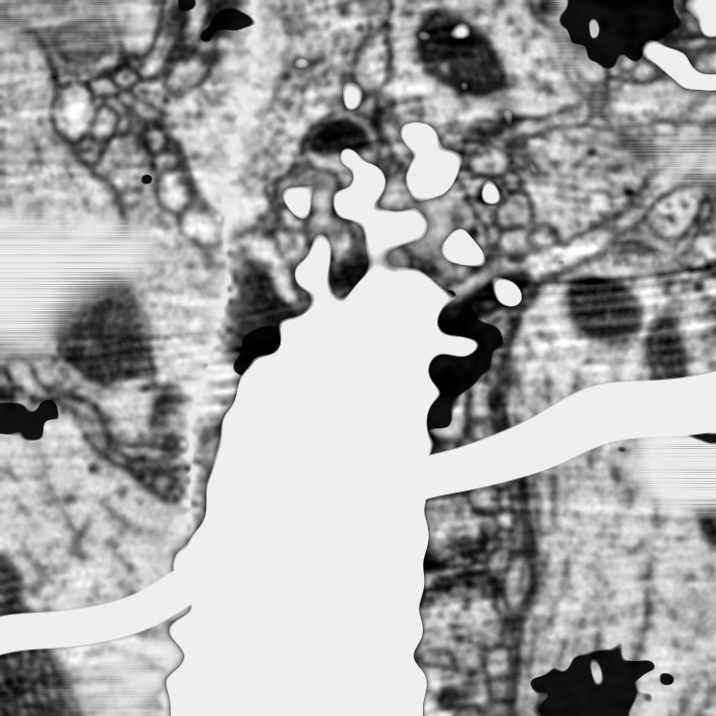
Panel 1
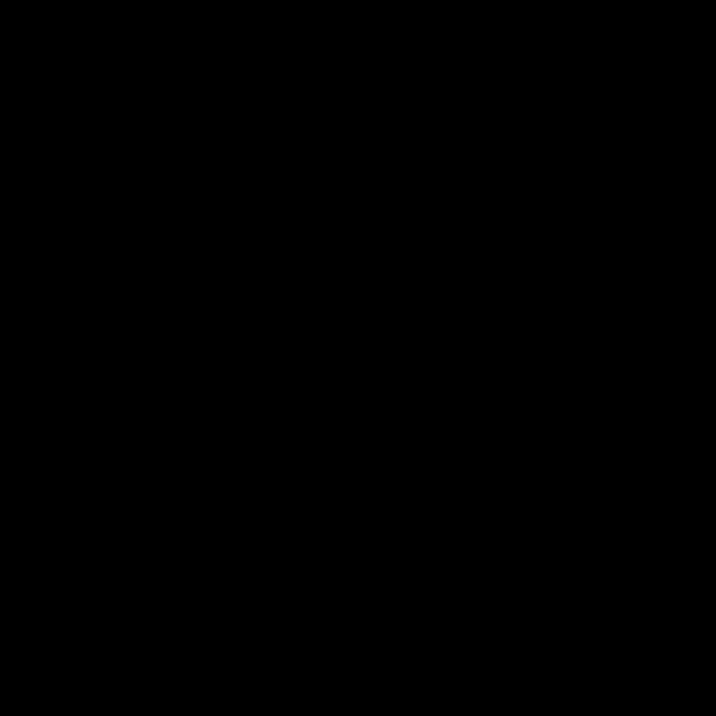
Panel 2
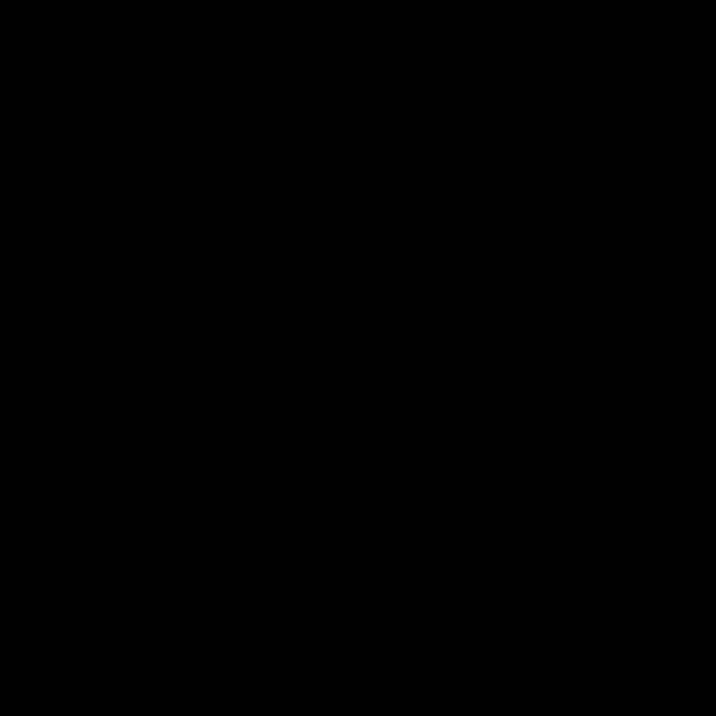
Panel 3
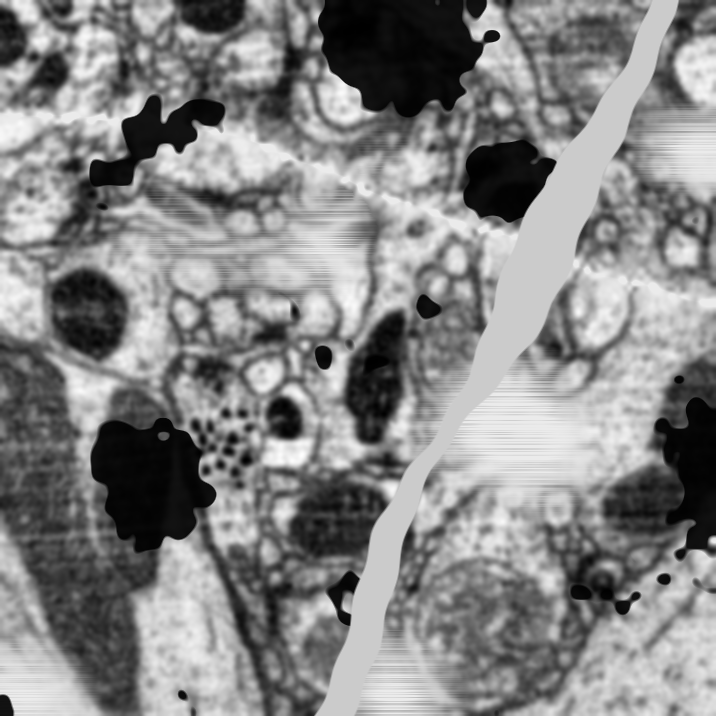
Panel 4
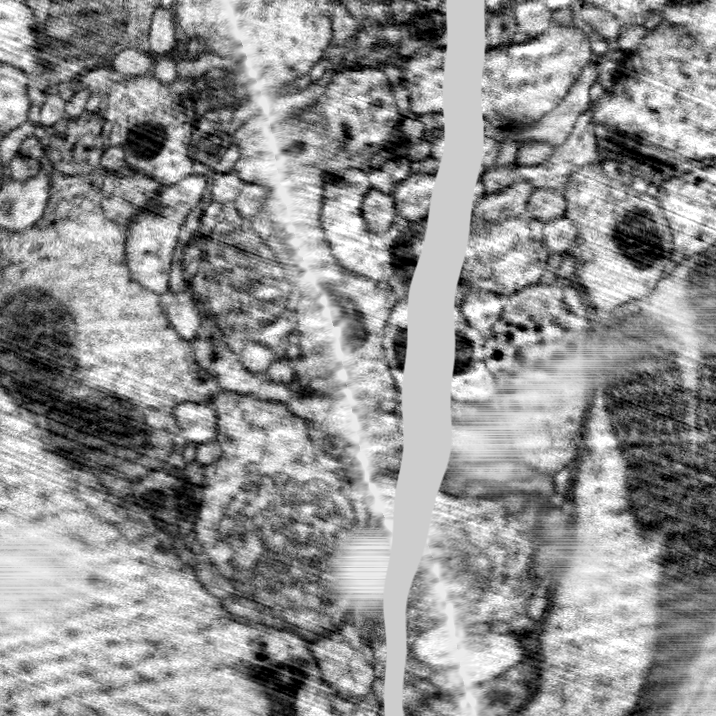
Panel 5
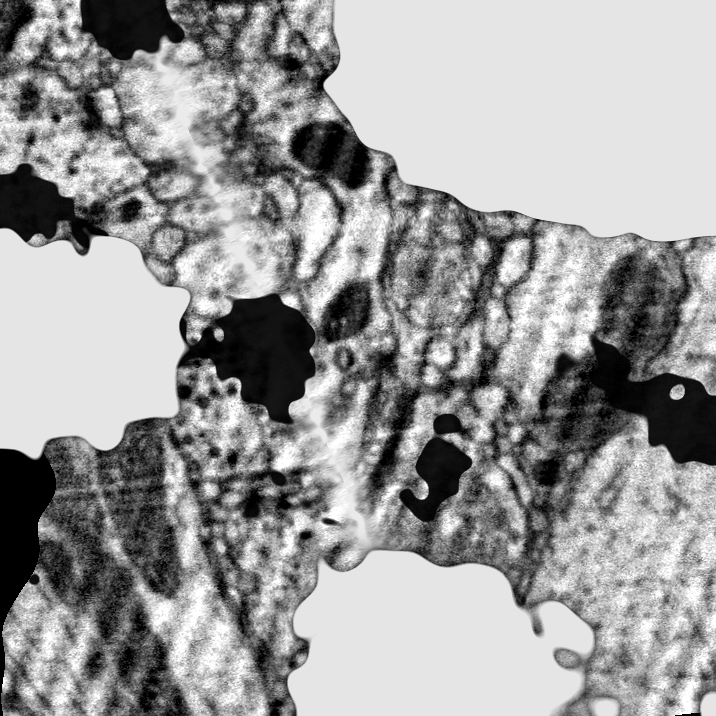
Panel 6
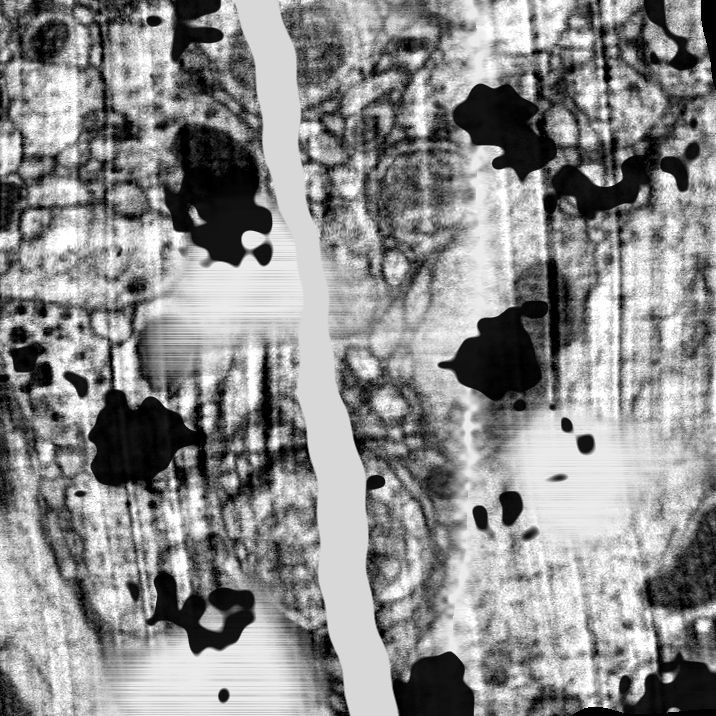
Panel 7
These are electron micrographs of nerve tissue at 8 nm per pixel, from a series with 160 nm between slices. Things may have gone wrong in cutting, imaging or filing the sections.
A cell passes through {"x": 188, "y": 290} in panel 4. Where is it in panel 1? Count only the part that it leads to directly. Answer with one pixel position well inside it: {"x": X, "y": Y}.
{"x": 515, "y": 211}

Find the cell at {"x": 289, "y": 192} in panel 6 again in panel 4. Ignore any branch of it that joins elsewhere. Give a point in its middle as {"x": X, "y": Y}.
{"x": 318, "y": 318}

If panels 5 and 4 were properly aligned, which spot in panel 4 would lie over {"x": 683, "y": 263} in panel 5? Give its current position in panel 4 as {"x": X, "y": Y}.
{"x": 55, "y": 363}

